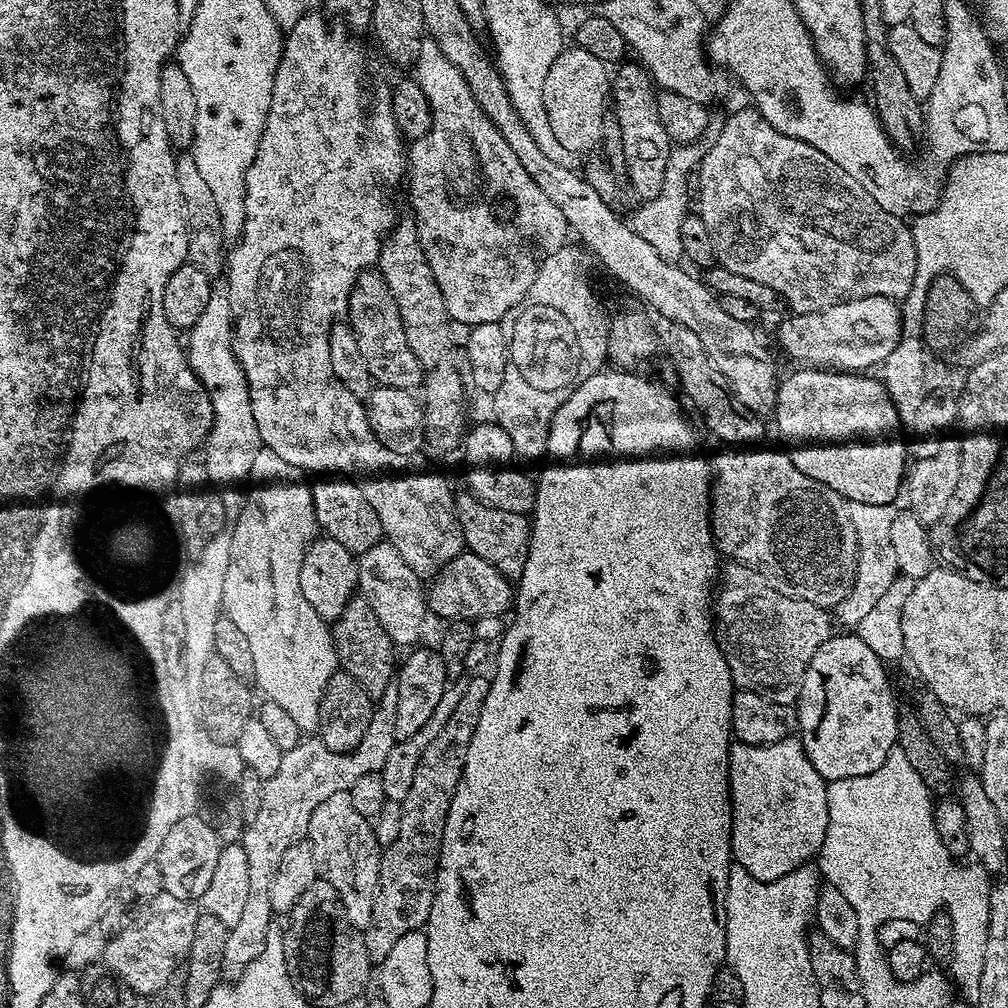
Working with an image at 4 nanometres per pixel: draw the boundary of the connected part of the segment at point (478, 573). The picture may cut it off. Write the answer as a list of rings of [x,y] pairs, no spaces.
[[[470,551],[460,552],[446,566],[442,566],[439,574],[431,577],[426,588],[426,608],[436,616],[444,615],[445,621],[467,620],[474,622],[478,618],[486,618],[486,614],[504,616],[514,604],[514,584],[497,568],[490,566],[486,558],[478,558],[478,554]]]

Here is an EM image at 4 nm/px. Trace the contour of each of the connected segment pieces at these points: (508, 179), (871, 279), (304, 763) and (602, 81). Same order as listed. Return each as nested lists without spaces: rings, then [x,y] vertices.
[[[431,38],[425,39],[414,71],[432,114],[428,133],[411,141],[406,152],[406,185],[422,250],[445,299],[446,310],[457,325],[500,324],[503,316],[507,317],[526,298],[541,262],[554,250],[565,247],[564,239],[570,236],[568,223],[562,218],[562,210],[522,170],[518,154],[506,146],[506,138],[498,134],[494,122],[478,106],[458,66],[444,57]]]
[[[749,106],[741,112],[736,112],[720,128],[713,144],[707,145],[703,158],[700,159],[698,169],[702,184],[702,194],[698,201],[698,215],[702,222],[706,222],[706,230],[710,230],[710,238],[714,242],[714,254],[716,264],[719,267],[730,270],[734,274],[742,274],[742,278],[754,278],[754,282],[762,282],[762,286],[770,286],[785,305],[789,304],[793,313],[816,312],[838,302],[857,300],[863,296],[889,296],[891,300],[899,301],[907,296],[912,288],[914,274],[916,273],[916,251],[914,250],[914,238],[912,229],[901,217],[890,214],[842,170],[815,143],[807,140],[799,140],[794,135],[788,135],[770,122],[766,122],[755,107]]]
[[[304,738],[298,746],[294,746],[294,750],[283,753],[278,772],[263,781],[258,814],[254,814],[254,818],[243,825],[244,837],[238,840],[246,850],[246,859],[250,865],[250,891],[240,920],[228,930],[222,973],[225,981],[231,982],[242,975],[244,967],[254,962],[258,954],[262,954],[266,944],[266,930],[270,930],[274,923],[274,913],[270,906],[270,885],[274,883],[274,874],[278,874],[282,854],[286,854],[292,843],[307,833],[310,814],[314,814],[318,802],[326,802],[330,794],[349,791],[362,774],[373,772],[372,764],[359,764],[360,755],[359,751],[335,752],[319,738]]]
[[[568,46],[558,54],[558,58],[554,58],[554,66],[550,66],[546,74],[546,86],[542,86],[542,102],[546,106],[548,131],[551,139],[556,139],[568,152],[583,153],[595,149],[600,143],[600,127],[606,114],[606,101],[610,96],[608,68],[609,65],[594,58],[594,54]]]

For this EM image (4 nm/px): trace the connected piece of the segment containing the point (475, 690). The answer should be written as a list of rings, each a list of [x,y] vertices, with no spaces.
[[[485,675],[476,676],[468,685],[463,685],[458,706],[454,706],[450,718],[446,718],[446,726],[430,738],[430,746],[426,746],[422,758],[418,758],[410,794],[406,794],[400,805],[398,838],[386,845],[380,854],[380,885],[374,898],[374,914],[370,926],[362,932],[366,954],[373,965],[379,966],[384,961],[402,934],[423,929],[428,923],[428,915],[434,906],[436,874],[440,871],[440,851],[450,802],[464,769],[470,738],[474,738],[480,711],[486,702],[489,683],[489,677]]]

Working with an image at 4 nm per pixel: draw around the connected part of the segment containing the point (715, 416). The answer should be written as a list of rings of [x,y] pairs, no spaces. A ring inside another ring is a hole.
[[[665,316],[659,317],[655,321],[655,330],[659,351],[668,355],[668,360],[672,363],[674,371],[680,375],[680,384],[684,387],[686,395],[692,399],[694,407],[700,411],[700,416],[704,419],[704,424],[720,440],[725,440],[728,446],[752,446],[764,436],[764,424],[759,415],[751,412],[738,398],[732,395],[725,387],[722,374],[710,362],[706,350],[702,347],[702,341],[698,339],[698,334],[682,322],[674,322]]]

